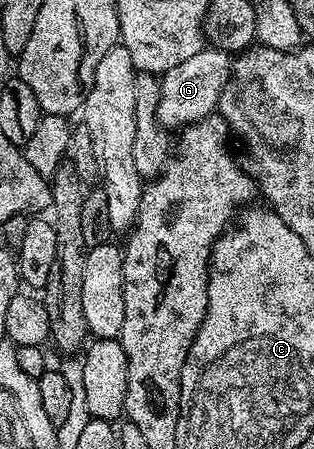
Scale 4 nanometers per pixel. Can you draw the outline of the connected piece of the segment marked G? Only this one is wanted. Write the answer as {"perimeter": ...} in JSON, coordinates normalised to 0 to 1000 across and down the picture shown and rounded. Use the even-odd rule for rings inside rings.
{"perimeter":[[[656,100],[637,118],[535,154],[513,169],[513,234],[503,265],[516,281],[576,287],[656,258],[685,254],[707,200],[739,174],[739,122],[729,114],[697,114],[678,100]]]}

